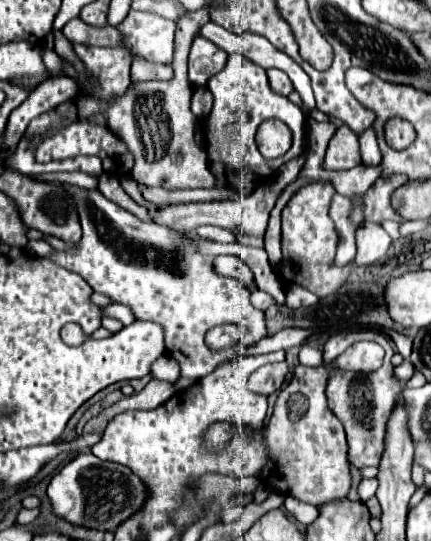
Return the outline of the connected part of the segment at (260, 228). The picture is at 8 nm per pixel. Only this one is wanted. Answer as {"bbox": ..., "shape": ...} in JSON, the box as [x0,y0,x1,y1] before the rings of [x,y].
{"bbox":[154,156,306,236],"shape":[[[298,156],[298,158],[290,160],[266,184],[262,184],[254,194],[250,194],[250,198],[212,202],[190,202],[190,204],[168,204],[168,206],[162,206],[162,208],[158,208],[154,212],[154,220],[158,224],[166,226],[166,228],[176,230],[176,232],[192,232],[192,230],[196,230],[202,224],[212,224],[212,226],[220,226],[220,228],[228,228],[228,230],[242,228],[250,236],[264,236],[270,210],[274,208],[274,204],[276,204],[278,196],[282,194],[282,190],[298,178],[296,174],[302,170],[302,164],[304,162],[306,162],[306,156]]]}

